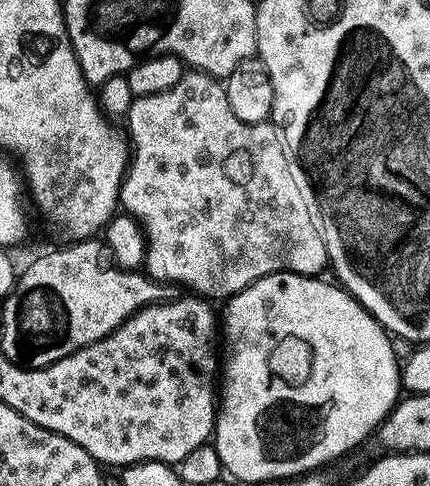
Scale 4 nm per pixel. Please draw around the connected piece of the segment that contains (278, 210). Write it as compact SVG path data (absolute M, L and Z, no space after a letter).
M189 71L185 73L184 77L176 84L173 88L168 89L162 93L150 96L135 97L133 103L131 103L129 112L126 117L126 124L128 124L130 130L128 129L128 136L130 139L132 147L132 159L128 168L128 177L124 183L124 210L127 215L137 219L139 226L148 235L148 245L146 247L146 263L144 265L144 270L149 277L153 278L155 282L159 284L171 284L170 282L175 282L178 286L187 286L187 291L193 292L195 295L201 296L206 300L215 300L214 298L222 298L221 300L229 300L235 298L240 292L244 292L252 284L256 284L261 280L261 278L267 278L273 274L303 274L306 278L318 278L325 270L328 270L330 266L330 257L328 256L328 248L326 247L326 241L322 235L322 223L315 208L316 204L313 199L305 195L304 184L301 183L297 175L297 167L292 156L292 149L289 145L285 145L282 138L281 130L273 124L272 122L267 122L265 124L244 124L240 119L234 116L232 108L228 102L225 87L217 80L205 76L205 74L199 71Z

